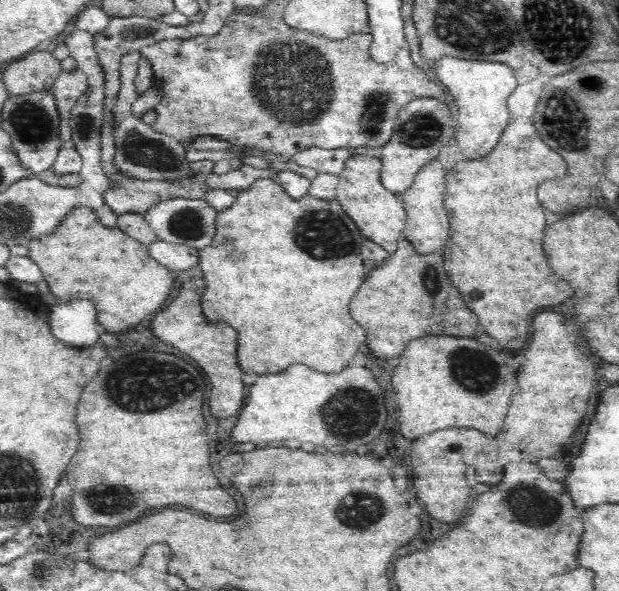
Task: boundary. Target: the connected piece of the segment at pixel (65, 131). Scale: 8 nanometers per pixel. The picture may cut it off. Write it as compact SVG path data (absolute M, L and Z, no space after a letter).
M79 70L76 73L63 71L50 88L56 96L56 104L58 104L59 114L61 115L60 136L63 142L71 141L72 130L69 124L71 111L74 105L78 103L80 95L84 95L83 93L87 89L87 75Z

